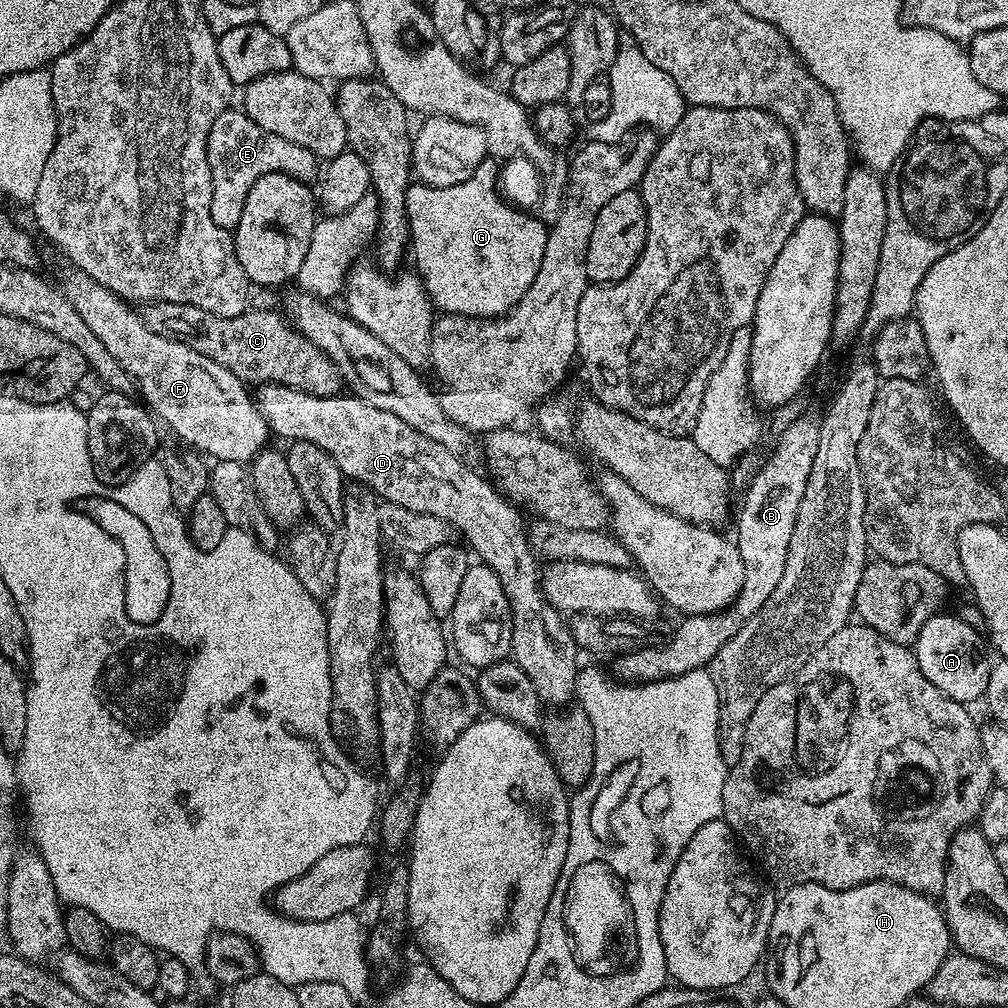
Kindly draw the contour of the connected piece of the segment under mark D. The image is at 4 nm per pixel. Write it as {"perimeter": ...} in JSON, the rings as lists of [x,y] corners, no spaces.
{"perimeter":[[[262,384],[255,389],[254,403],[262,418],[268,423],[268,431],[273,437],[281,436],[284,442],[298,440],[310,442],[326,450],[326,454],[334,458],[338,470],[345,478],[369,488],[381,501],[406,506],[406,510],[414,510],[418,514],[430,514],[434,518],[442,518],[459,535],[461,532],[468,539],[467,547],[473,553],[476,551],[480,555],[477,556],[479,563],[494,570],[494,574],[498,574],[498,582],[502,582],[502,590],[506,590],[506,602],[510,602],[512,611],[510,656],[522,670],[522,674],[526,674],[526,678],[530,678],[530,682],[534,684],[541,705],[564,706],[573,699],[576,691],[578,649],[572,640],[572,630],[566,623],[565,617],[557,608],[550,606],[540,588],[542,568],[541,565],[536,565],[538,556],[534,551],[533,541],[524,533],[524,520],[520,517],[521,509],[513,501],[497,491],[487,479],[484,481],[474,469],[467,468],[464,465],[467,463],[461,457],[450,454],[446,446],[430,442],[426,434],[418,434],[418,430],[406,426],[402,418],[386,414],[386,410],[378,410],[367,404],[365,400],[360,400],[351,394],[315,396],[306,394],[302,390],[294,390],[290,386]]]}

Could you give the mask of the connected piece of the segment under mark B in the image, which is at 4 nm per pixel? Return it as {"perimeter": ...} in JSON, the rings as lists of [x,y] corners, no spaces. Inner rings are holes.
{"perimeter":[[[797,418],[792,421],[791,424],[783,427],[784,433],[780,436],[780,441],[776,444],[776,449],[768,456],[768,461],[765,464],[761,463],[757,467],[755,476],[747,483],[748,497],[744,500],[744,509],[740,512],[740,517],[736,520],[736,536],[734,535],[734,543],[736,548],[740,552],[740,557],[744,563],[744,581],[742,582],[742,590],[736,596],[735,604],[732,604],[728,608],[725,608],[723,612],[711,612],[705,616],[684,616],[681,619],[681,624],[677,626],[676,633],[672,636],[672,641],[669,644],[660,644],[657,648],[643,648],[643,646],[637,647],[630,652],[621,652],[615,657],[616,660],[612,664],[611,675],[615,677],[617,681],[624,684],[655,684],[657,680],[672,680],[676,676],[681,676],[687,672],[693,672],[699,668],[707,669],[711,665],[712,660],[718,654],[718,650],[722,650],[722,646],[726,646],[726,642],[730,642],[730,638],[734,638],[734,634],[738,634],[738,630],[742,630],[742,626],[746,622],[750,622],[750,618],[754,618],[754,614],[758,614],[758,610],[762,610],[762,606],[766,606],[766,598],[770,598],[770,594],[774,594],[774,589],[778,586],[778,581],[782,579],[782,574],[786,570],[786,558],[788,557],[788,551],[790,550],[790,534],[794,534],[794,522],[798,518],[798,506],[802,502],[802,494],[806,494],[806,482],[808,481],[808,475],[810,474],[810,466],[814,466],[814,454],[818,454],[818,438],[820,437],[820,420],[814,418],[814,420],[803,420],[803,418]]]}

